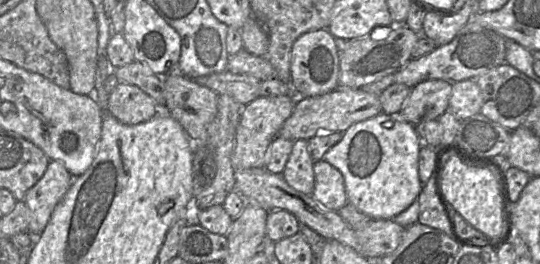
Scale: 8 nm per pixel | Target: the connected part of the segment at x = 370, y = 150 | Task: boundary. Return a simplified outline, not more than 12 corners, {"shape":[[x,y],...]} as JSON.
{"shape":[[401,113],[351,125],[323,156],[348,202],[393,219],[423,186]]}

